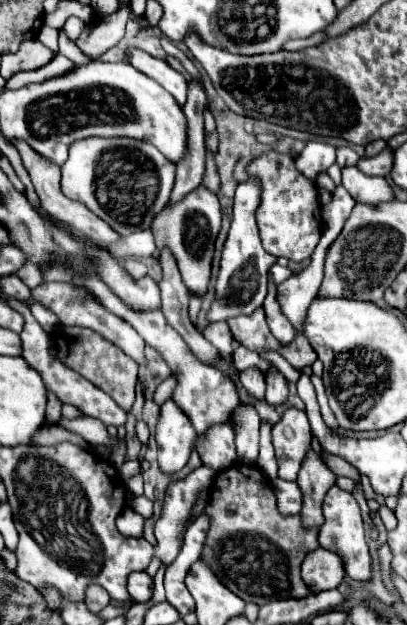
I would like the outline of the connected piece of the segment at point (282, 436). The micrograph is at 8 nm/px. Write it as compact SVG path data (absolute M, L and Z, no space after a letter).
M288 408L272 428L272 444L278 458L278 476L296 480L302 460L310 450L310 424L304 410Z

